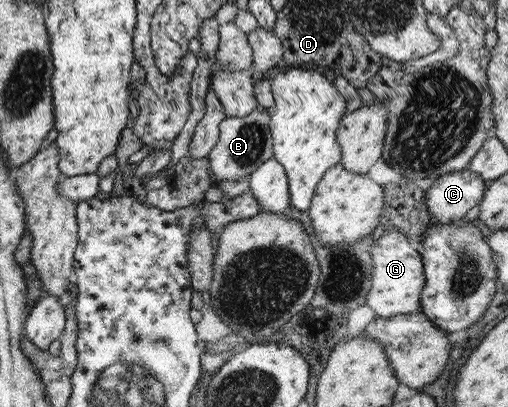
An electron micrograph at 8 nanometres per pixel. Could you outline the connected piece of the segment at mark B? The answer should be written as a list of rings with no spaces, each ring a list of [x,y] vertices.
[[[257,105],[245,117],[223,118],[219,123],[218,140],[207,155],[209,171],[217,184],[227,180],[238,180],[255,171],[261,163],[272,156],[272,139],[268,126],[270,110]]]

